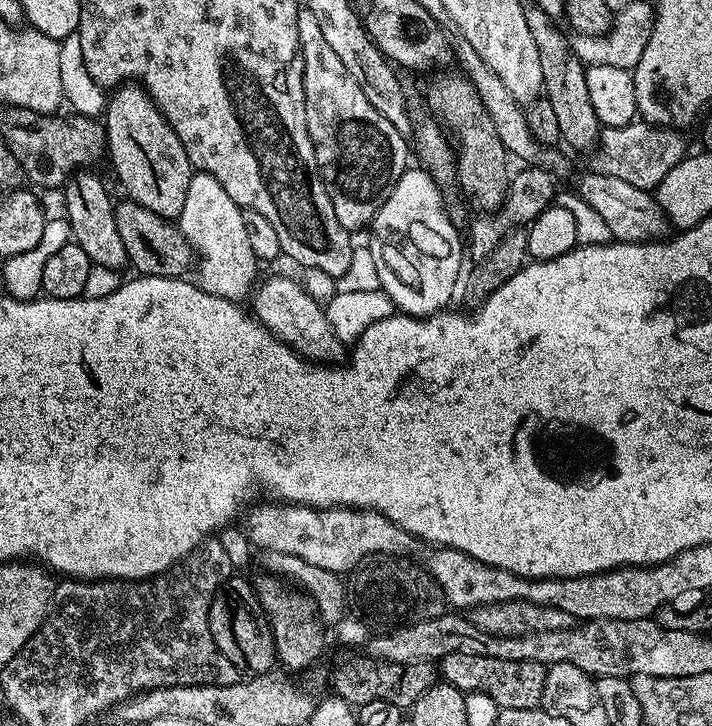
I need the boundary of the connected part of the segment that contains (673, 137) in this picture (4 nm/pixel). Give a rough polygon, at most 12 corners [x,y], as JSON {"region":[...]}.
{"region":[[604,128],[595,171],[659,189],[689,151],[683,131]]}

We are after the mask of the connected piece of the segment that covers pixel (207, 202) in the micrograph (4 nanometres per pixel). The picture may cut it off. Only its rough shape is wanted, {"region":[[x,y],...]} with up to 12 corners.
{"region":[[208,172],[178,217],[200,287],[249,299],[258,261],[245,213]]}

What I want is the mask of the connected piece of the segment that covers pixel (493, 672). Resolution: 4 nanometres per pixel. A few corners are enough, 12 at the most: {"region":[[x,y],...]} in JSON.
{"region":[[446,654],[443,683],[498,707],[543,705],[547,667],[486,654]]}

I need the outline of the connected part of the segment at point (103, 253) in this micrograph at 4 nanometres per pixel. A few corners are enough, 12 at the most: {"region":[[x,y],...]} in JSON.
{"region":[[88,170],[65,183],[73,243],[119,271],[128,255],[115,203]]}

